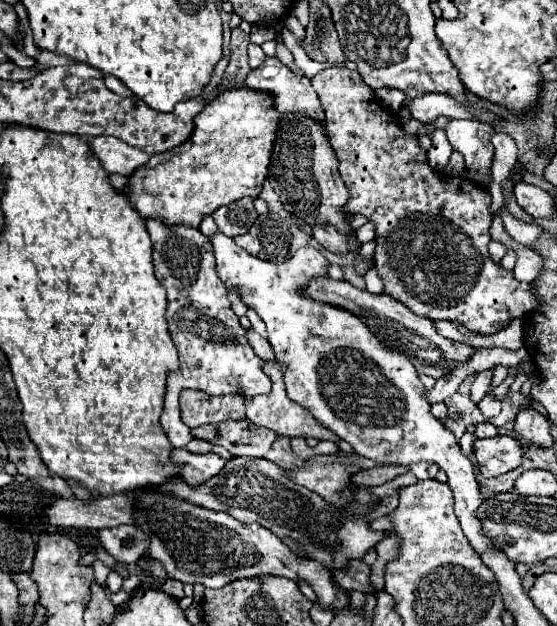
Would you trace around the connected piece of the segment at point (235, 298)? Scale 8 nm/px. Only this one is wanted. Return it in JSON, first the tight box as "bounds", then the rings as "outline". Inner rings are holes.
{"bounds":[228,289,248,317],"outline":[[[230,289],[230,291],[228,291],[228,299],[230,299],[230,303],[232,303],[234,313],[238,313],[240,317],[242,317],[242,315],[246,315],[248,307],[246,307],[246,305],[242,305],[242,295],[240,295],[240,291],[238,291],[238,289]]]}

